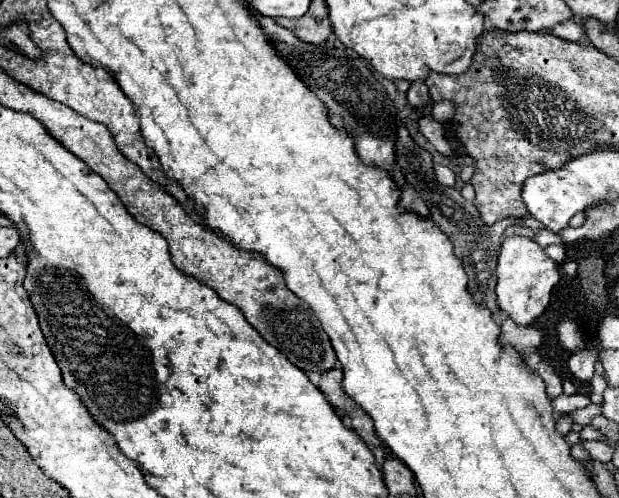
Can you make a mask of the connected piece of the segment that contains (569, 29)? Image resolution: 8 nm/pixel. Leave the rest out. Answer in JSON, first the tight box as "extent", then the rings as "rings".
{"extent":[550,20,586,42],"rings":[[[566,20],[564,24],[556,24],[556,28],[550,28],[554,36],[560,36],[570,42],[580,42],[586,38],[586,30],[582,24],[576,24],[574,20]]]}

